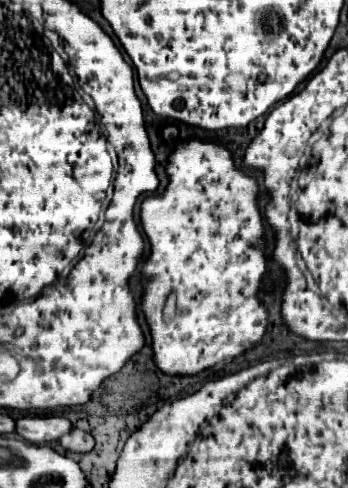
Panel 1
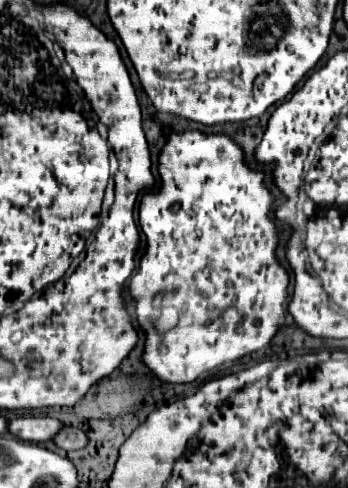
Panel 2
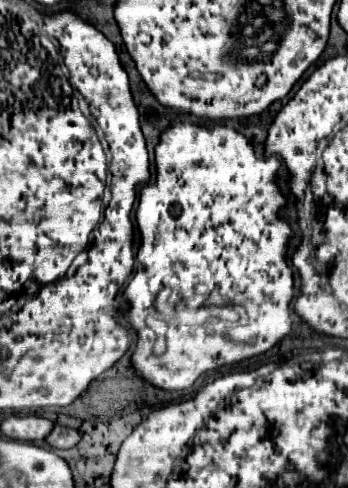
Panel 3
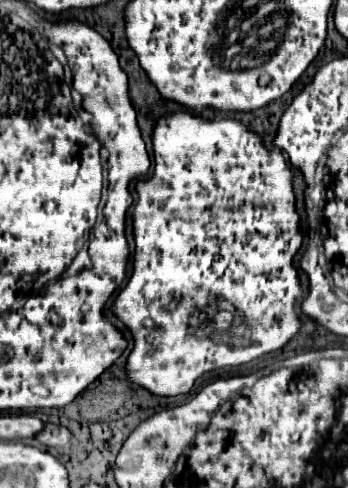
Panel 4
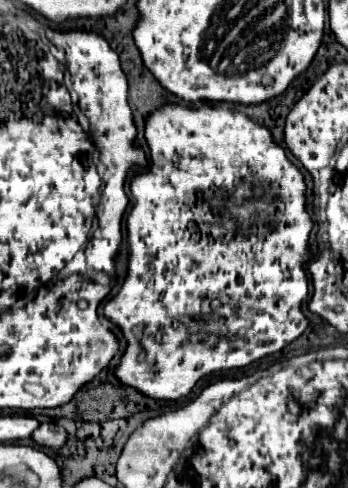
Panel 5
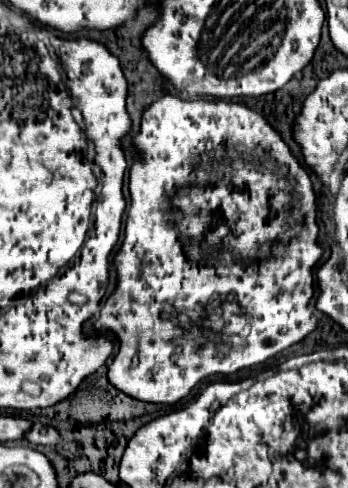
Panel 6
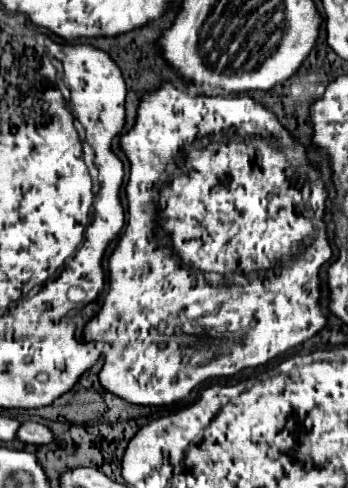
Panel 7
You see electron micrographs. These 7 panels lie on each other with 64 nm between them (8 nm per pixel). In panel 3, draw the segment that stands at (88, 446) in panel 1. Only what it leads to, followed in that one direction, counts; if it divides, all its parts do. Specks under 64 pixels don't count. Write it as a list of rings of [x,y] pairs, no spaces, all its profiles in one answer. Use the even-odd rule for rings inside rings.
[[[54,426],[52,432],[46,436],[46,442],[52,446],[52,448],[72,448],[74,444],[80,442],[80,434],[72,428],[66,428],[66,426]]]

